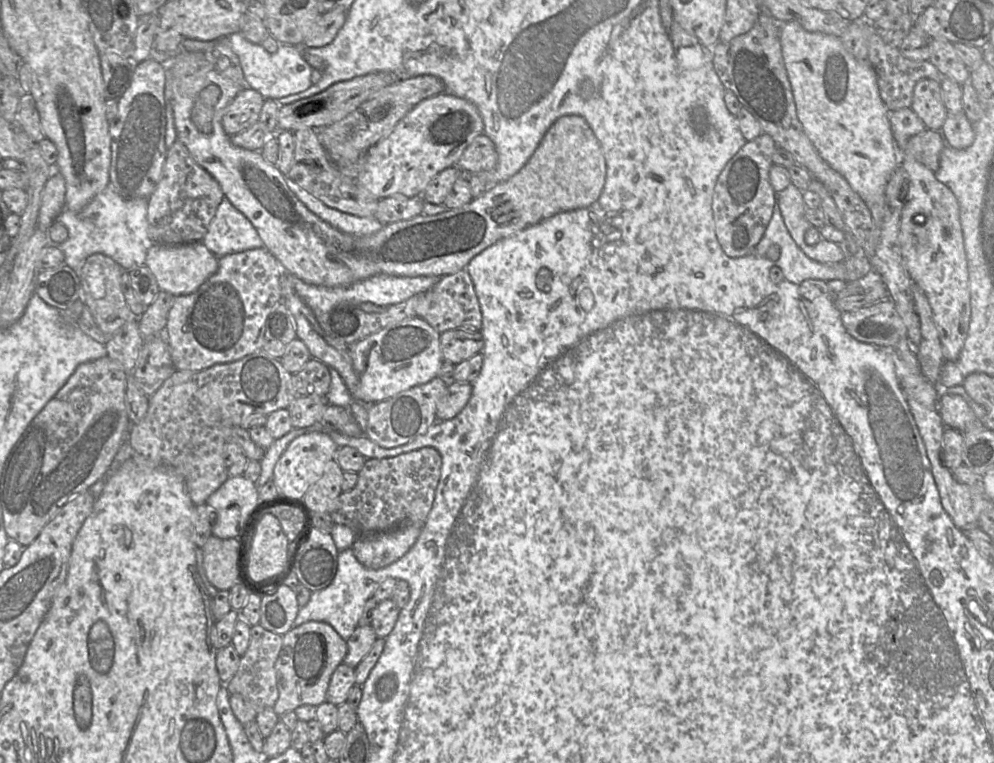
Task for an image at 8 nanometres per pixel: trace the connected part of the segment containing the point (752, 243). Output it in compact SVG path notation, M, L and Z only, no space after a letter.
M762 133L747 141L721 171L713 192L712 210L717 240L731 258L746 256L753 252L765 234L772 218L777 193L770 180L772 156L777 145L773 138Z

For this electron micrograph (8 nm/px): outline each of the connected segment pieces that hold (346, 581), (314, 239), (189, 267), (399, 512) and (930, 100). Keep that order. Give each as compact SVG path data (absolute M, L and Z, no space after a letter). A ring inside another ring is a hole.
M352 547L339 551L337 571L332 582L324 589L311 592L309 602L300 607L293 627L308 621L326 622L347 641L359 626L359 619L367 600L373 597L374 591L383 582L375 579L377 578L371 578L370 572L357 560Z
M200 69L181 79L180 86L177 85L175 93L172 92L171 100L177 139L187 147L195 162L218 182L224 197L252 223L264 247L279 261L283 271L309 284L330 288L348 286L379 274L408 277L447 276L465 269L472 258L503 238L561 213L587 208L600 198L605 188L606 159L594 129L583 116L564 115L549 126L529 160L515 175L504 182L488 186L481 196L473 198L464 206L436 215L421 214L408 220L390 223L372 235L349 235L311 212L289 189L287 177L276 165L268 163L261 151L247 150L232 144L231 136L223 129L222 118L227 106L243 87L248 86L240 86L214 69ZM210 84L219 87L220 96L214 107L212 131L203 133L192 121L192 109L199 93Z
M202 242L154 244L147 251L145 265L154 274L160 290L180 296L197 291L217 271L218 259L219 257L211 253Z
M423 447L396 457L366 459L363 468L358 472L354 488L342 492L333 504L331 517L335 524L348 526L357 536L369 532L383 532L403 525L424 525L433 505L441 467L441 455L433 447Z
M930 79L919 80L913 91L911 109L929 130L941 130L947 118L939 82Z

